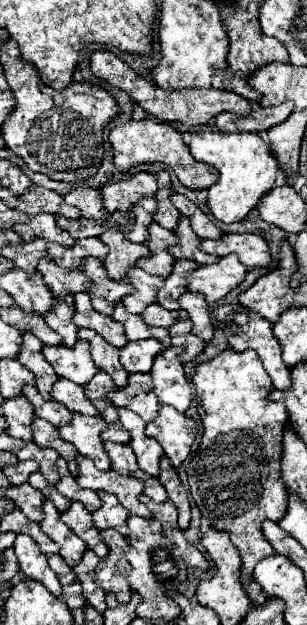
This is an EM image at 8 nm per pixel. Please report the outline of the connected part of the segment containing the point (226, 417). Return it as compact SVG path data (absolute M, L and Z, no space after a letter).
M231 348L219 352L213 360L199 362L195 366L193 384L199 394L199 404L205 412L201 412L203 422L203 438L197 448L197 452L191 454L189 466L187 466L187 484L191 498L195 500L199 512L203 518L209 520L209 524L217 530L225 530L231 536L233 546L239 550L243 568L241 568L241 580L247 588L249 598L259 604L265 600L265 594L249 576L253 574L253 564L261 560L261 556L273 554L271 544L265 540L261 532L263 520L281 520L287 508L287 490L281 478L281 436L283 428L287 424L287 410L281 402L271 402L269 392L273 390L273 384L269 380L269 374L265 372L259 356L255 350L247 352L235 352Z

